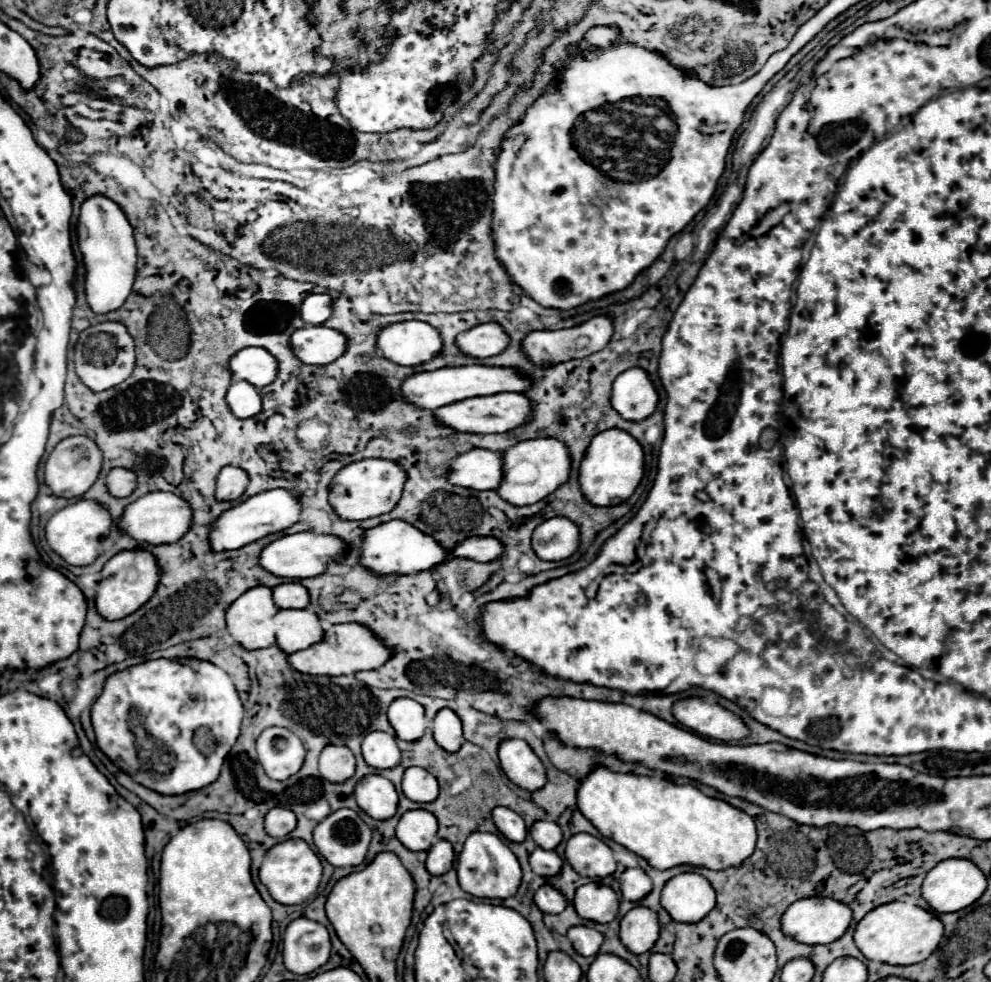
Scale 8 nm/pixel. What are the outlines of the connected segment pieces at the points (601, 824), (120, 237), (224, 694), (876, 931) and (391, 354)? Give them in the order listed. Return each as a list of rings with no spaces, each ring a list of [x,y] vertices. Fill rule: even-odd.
[[[597,767],[579,785],[579,811],[599,829],[599,833],[625,849],[647,859],[655,869],[671,869],[675,865],[693,865],[713,871],[739,867],[747,857],[751,857],[757,841],[755,821],[727,805],[725,801],[705,797],[699,789],[691,785],[677,787],[675,783],[651,777],[639,777],[633,773],[613,773],[607,767]]]
[[[103,195],[89,197],[81,205],[77,225],[77,245],[85,265],[85,297],[89,307],[99,315],[119,309],[131,293],[137,261],[133,227],[129,225],[121,207]]]
[[[155,659],[129,667],[125,671],[117,671],[107,679],[103,693],[99,695],[99,699],[91,709],[91,721],[99,749],[135,783],[151,791],[157,791],[161,795],[181,795],[213,783],[219,777],[227,753],[231,751],[231,747],[239,737],[241,719],[243,719],[243,705],[231,677],[223,669],[201,659]],[[131,709],[141,711],[139,715],[143,717],[145,727],[135,727],[133,721],[135,717],[131,717]],[[173,713],[177,713],[177,717],[189,719],[191,727],[195,715],[195,729],[167,729],[167,725],[173,727]],[[199,729],[205,729],[207,733],[195,735]]]
[[[885,903],[869,911],[855,927],[853,941],[857,949],[869,961],[889,963],[889,965],[915,965],[925,961],[943,937],[943,923],[929,911],[909,905],[909,903]]]
[[[401,321],[379,329],[377,349],[383,357],[397,365],[419,365],[433,359],[439,353],[439,331],[429,323]]]

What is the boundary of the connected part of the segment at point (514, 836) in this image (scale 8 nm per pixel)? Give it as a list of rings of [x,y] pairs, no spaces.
[[[495,807],[493,809],[493,821],[497,825],[497,829],[515,843],[521,843],[527,835],[527,827],[525,821],[521,819],[521,815],[517,815],[515,811],[507,809],[507,807]]]

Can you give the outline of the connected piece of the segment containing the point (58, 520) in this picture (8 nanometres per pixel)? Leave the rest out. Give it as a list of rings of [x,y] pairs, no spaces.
[[[81,499],[77,503],[71,503],[63,509],[59,509],[45,525],[45,539],[49,543],[49,547],[61,555],[69,565],[91,565],[97,557],[97,549],[95,543],[99,543],[103,537],[109,535],[113,521],[107,515],[107,511],[103,511],[103,507],[99,507],[99,503],[95,501],[87,501]]]

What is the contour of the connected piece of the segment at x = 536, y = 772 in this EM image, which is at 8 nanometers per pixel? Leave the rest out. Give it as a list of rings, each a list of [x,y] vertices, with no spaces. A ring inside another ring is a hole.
[[[507,739],[499,747],[501,769],[517,787],[525,791],[539,791],[547,783],[547,773],[539,757],[523,743],[523,739]]]

